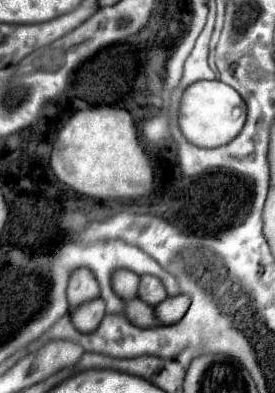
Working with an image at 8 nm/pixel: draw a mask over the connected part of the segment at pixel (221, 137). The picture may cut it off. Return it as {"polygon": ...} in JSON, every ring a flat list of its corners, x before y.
{"polygon":[[219,79,195,81,183,91,179,105,179,129,185,139,197,147,221,147,235,139,245,125,247,107,241,95]]}

